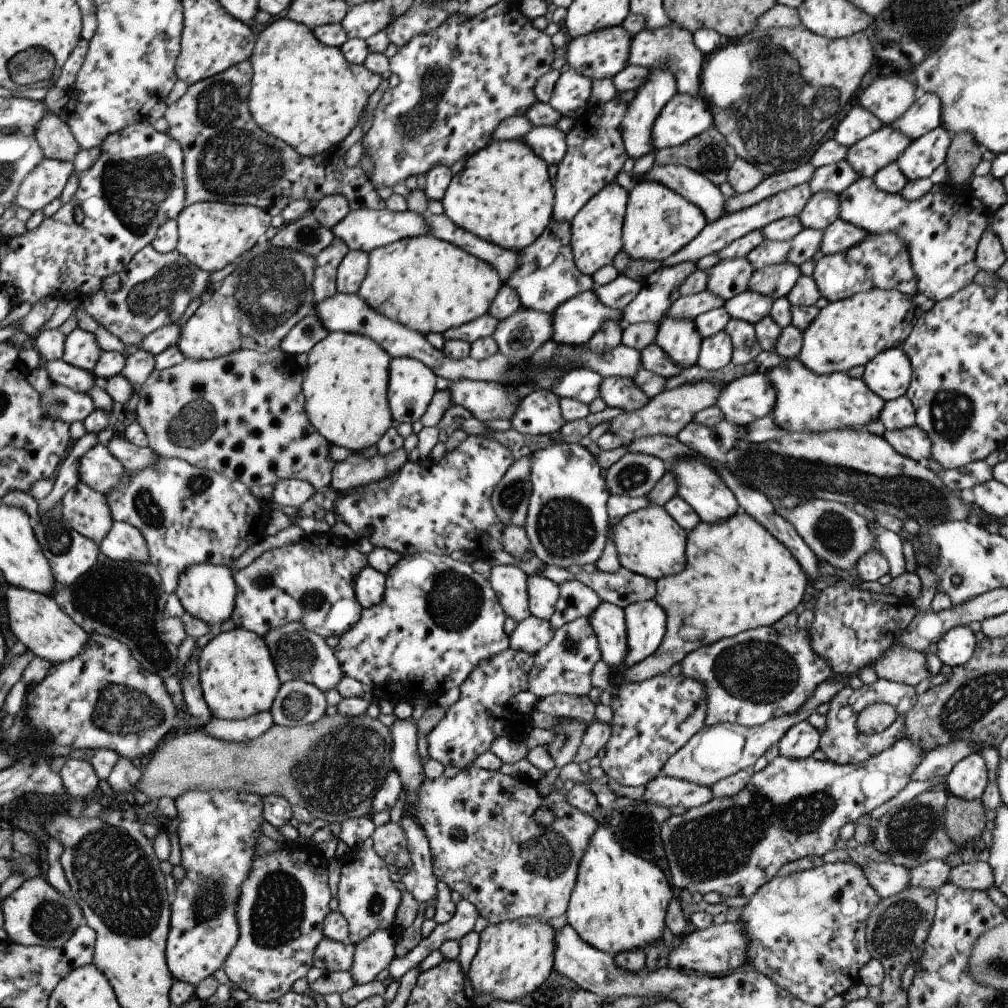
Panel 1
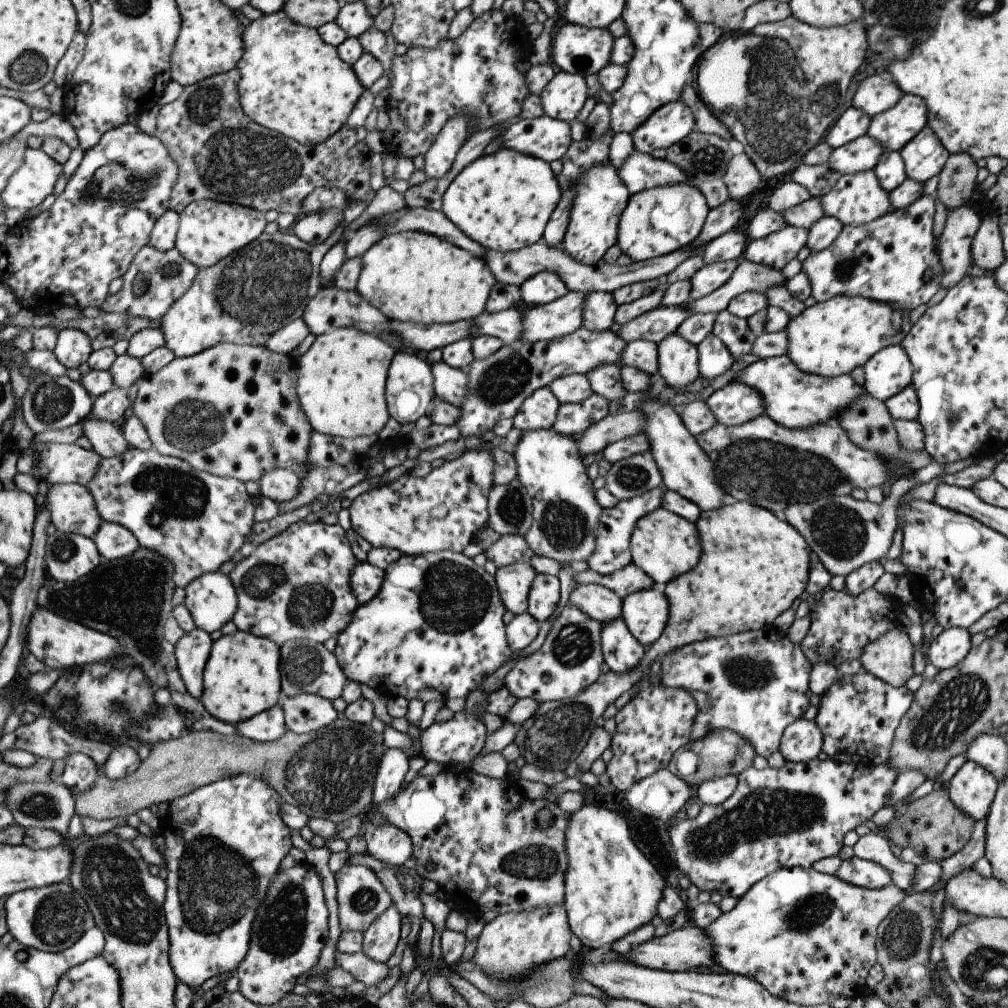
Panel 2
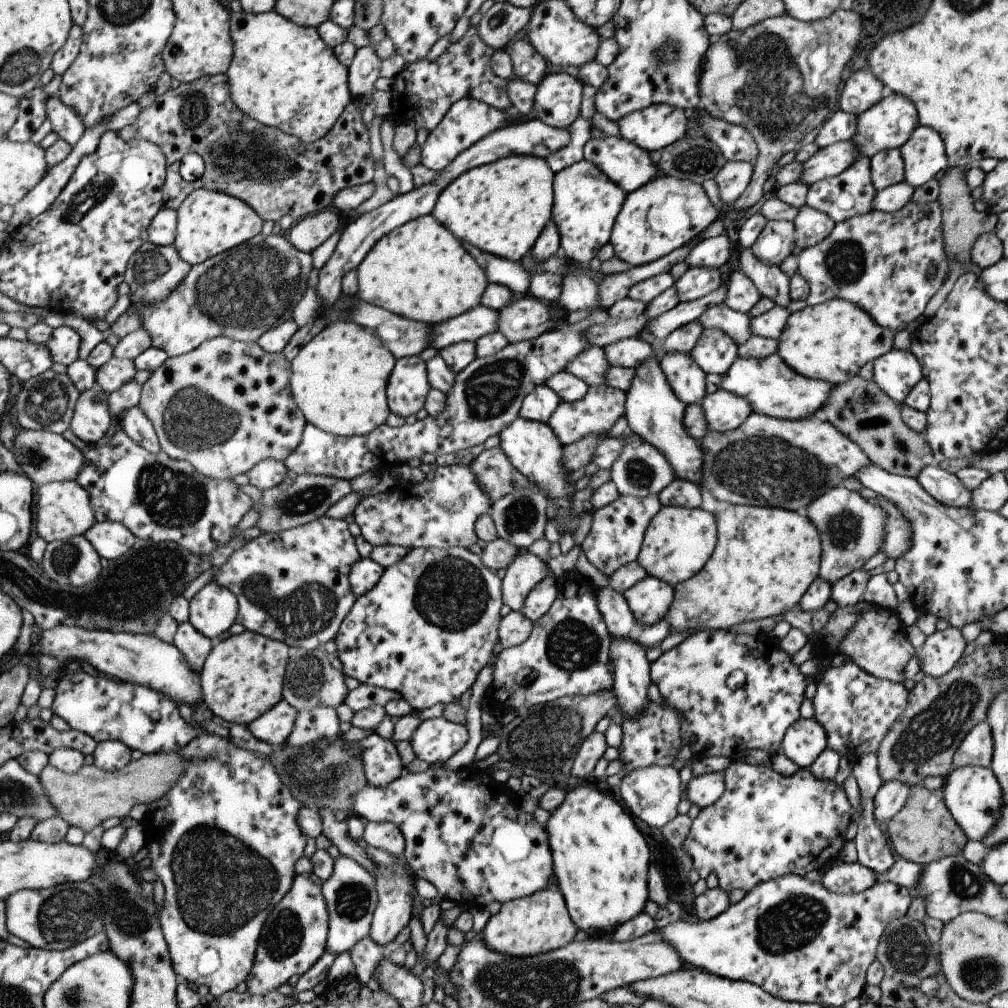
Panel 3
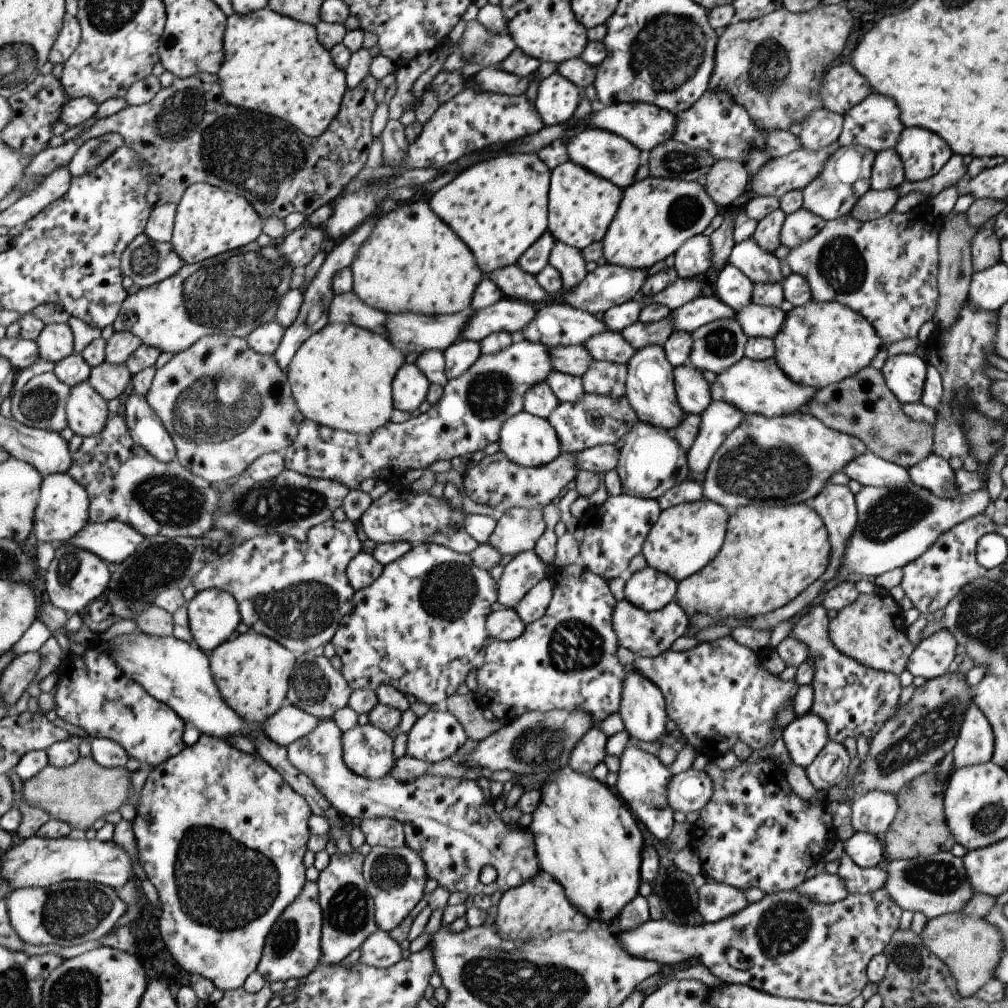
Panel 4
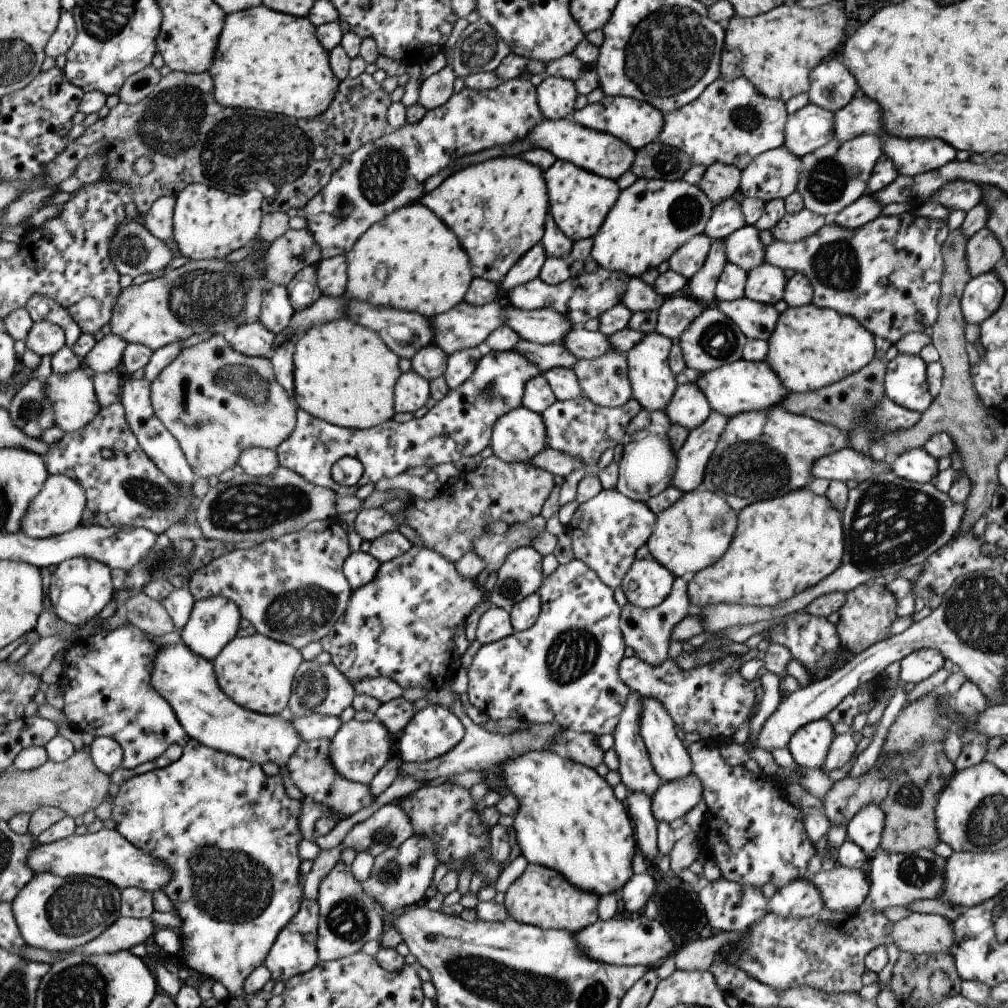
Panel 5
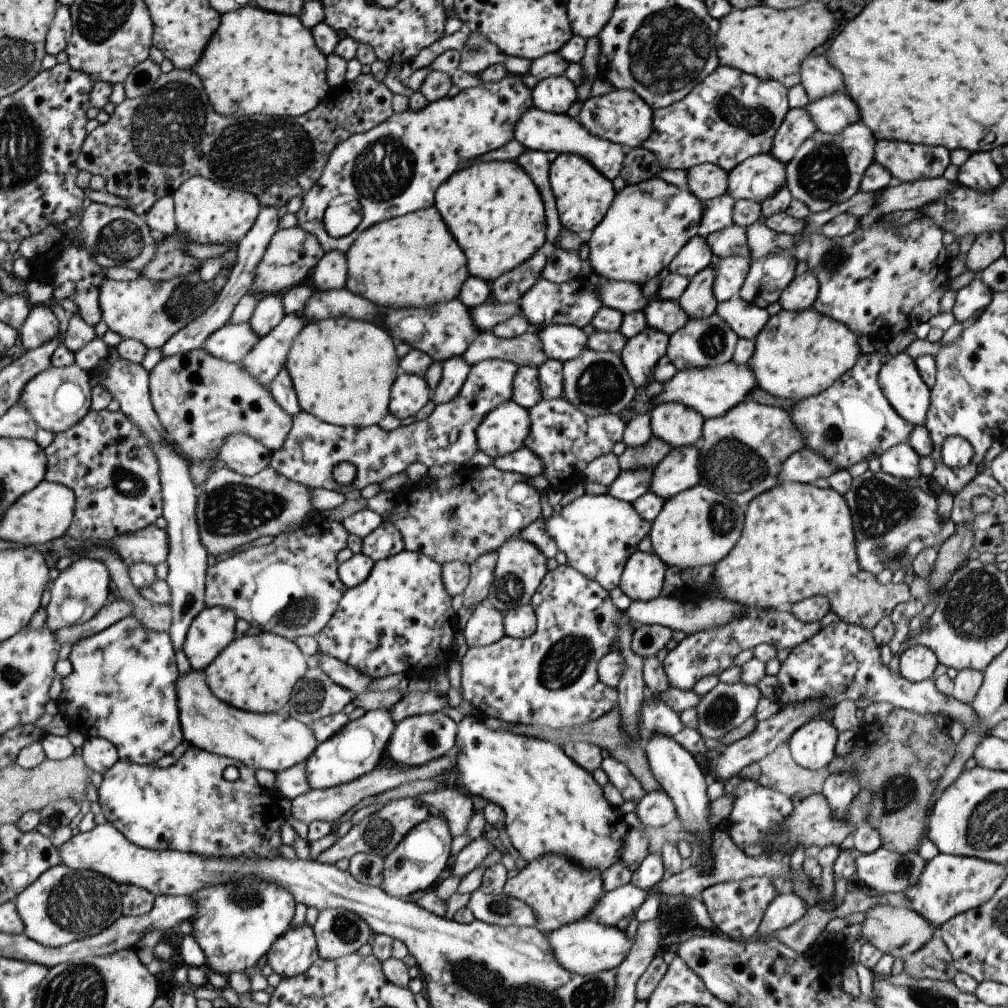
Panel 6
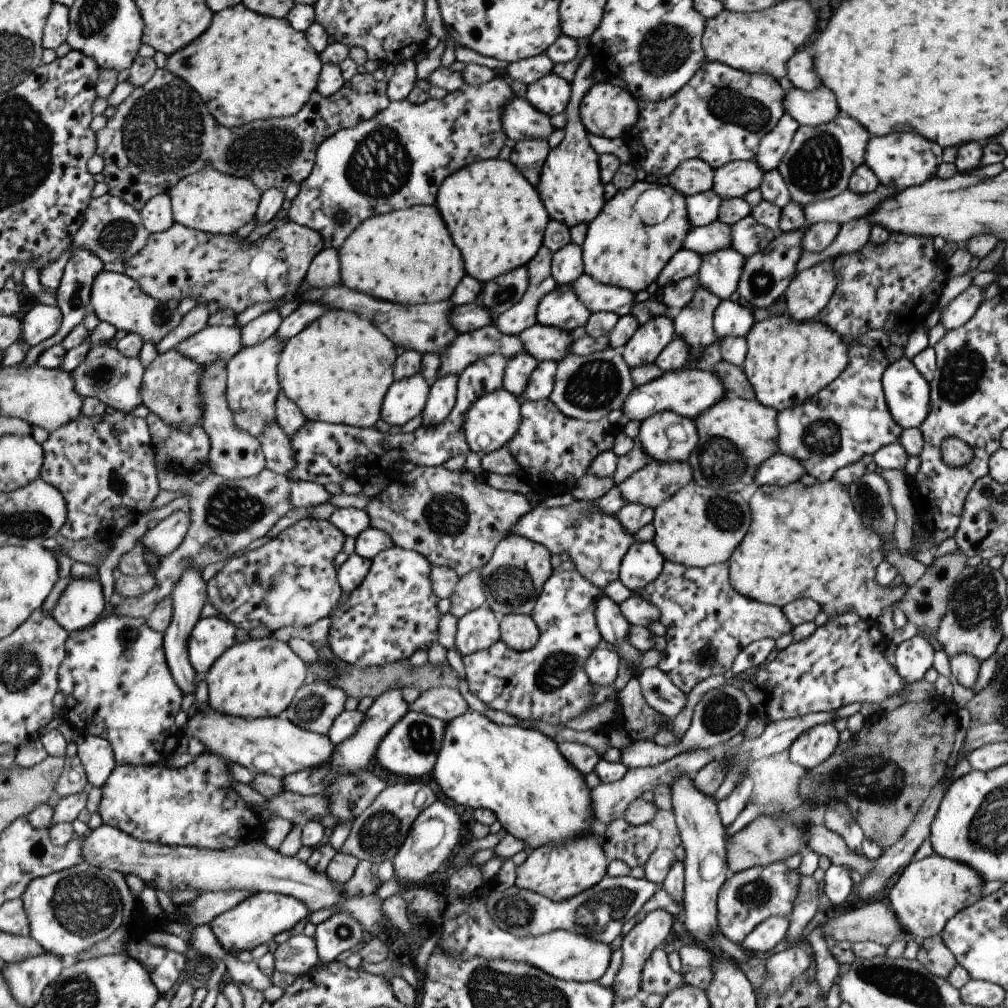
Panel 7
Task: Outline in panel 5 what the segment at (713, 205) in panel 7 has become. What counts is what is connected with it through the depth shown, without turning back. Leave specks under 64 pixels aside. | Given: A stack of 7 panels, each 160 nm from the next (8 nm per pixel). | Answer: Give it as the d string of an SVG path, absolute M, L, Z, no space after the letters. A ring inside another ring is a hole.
M731 196L713 206L703 234L710 240L724 239L746 224L740 211L738 196Z

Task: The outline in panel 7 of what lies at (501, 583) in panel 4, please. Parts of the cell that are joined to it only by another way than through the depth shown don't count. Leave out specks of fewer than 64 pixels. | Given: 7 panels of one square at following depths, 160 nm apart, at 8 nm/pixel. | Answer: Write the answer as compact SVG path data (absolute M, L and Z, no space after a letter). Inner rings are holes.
M523 536L501 538L493 548L489 561L479 568L485 606L497 616L497 620L512 613L532 616L533 604L552 572L550 553L541 544Z

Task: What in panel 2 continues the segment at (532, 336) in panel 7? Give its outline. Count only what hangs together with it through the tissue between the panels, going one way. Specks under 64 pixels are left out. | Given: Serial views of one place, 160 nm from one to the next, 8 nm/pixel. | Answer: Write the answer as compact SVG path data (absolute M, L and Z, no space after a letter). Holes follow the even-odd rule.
M642 339L625 343L619 364L637 368L649 376L657 373L656 344Z

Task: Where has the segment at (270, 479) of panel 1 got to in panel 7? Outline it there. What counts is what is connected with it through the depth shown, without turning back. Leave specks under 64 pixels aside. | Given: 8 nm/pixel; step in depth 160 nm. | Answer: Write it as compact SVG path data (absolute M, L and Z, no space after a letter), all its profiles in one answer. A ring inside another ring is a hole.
M175 349L158 354L144 367L139 390L141 405L169 426L175 428L196 426L201 418L201 394L199 394L201 374L203 374L201 364L180 355ZM271 422L257 439L263 452L267 468L275 474L287 477L287 472L291 472L297 462L295 454L291 452L290 438L281 432L281 428L275 422Z

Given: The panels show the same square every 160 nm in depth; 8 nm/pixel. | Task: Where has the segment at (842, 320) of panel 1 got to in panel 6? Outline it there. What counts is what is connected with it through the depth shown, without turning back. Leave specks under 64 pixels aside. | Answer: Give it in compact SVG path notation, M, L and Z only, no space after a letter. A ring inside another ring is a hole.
M813 309L780 311L771 316L753 338L753 354L747 366L753 372L755 386L773 400L799 401L816 396L853 367L860 354L857 338L845 324Z

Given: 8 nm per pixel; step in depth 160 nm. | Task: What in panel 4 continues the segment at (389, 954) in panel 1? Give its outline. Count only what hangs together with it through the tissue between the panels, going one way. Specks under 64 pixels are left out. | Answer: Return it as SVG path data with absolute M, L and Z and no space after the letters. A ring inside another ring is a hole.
M407 845L397 848L370 847L362 862L362 877L374 904L376 928L388 933L411 912L419 902L427 881L423 861Z

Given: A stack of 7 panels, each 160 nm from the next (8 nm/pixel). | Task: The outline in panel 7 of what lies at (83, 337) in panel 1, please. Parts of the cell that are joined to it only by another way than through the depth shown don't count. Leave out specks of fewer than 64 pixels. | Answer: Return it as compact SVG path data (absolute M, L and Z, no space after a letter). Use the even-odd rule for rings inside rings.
M35 303L27 312L20 314L21 337L30 347L53 336L59 328L59 307Z

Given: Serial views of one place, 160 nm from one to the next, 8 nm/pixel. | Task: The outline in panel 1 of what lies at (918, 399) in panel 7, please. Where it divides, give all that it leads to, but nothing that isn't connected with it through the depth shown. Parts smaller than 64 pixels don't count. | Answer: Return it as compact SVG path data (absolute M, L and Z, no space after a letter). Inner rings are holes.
M900 347L876 354L867 364L864 364L861 377L867 388L884 401L903 396L910 378L910 362Z

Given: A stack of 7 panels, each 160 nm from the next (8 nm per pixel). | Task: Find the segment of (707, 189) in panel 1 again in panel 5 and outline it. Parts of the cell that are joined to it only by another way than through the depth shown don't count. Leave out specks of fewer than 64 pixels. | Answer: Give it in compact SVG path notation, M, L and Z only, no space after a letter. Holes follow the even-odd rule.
M542 118L542 121L525 139L535 147L548 150L556 159L566 160L577 166L577 168L582 168L587 172L614 181L623 172L630 170L635 156L634 150L630 146L622 143L614 136L579 126L565 118L556 121Z

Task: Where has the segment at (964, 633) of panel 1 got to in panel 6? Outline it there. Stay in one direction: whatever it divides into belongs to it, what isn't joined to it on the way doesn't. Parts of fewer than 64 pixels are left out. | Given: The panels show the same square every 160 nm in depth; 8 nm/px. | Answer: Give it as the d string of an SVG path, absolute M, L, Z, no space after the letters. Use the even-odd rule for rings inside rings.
M921 644L909 646L899 655L897 662L899 663L899 675L909 682L931 679L938 664L935 654Z

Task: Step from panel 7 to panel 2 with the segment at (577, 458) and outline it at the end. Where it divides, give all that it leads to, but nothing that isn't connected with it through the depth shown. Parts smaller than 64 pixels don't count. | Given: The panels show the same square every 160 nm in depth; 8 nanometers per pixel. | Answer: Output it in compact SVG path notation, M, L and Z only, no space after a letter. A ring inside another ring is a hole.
M594 393L581 403L560 403L551 429L556 434L572 438L608 415L608 404L607 398Z

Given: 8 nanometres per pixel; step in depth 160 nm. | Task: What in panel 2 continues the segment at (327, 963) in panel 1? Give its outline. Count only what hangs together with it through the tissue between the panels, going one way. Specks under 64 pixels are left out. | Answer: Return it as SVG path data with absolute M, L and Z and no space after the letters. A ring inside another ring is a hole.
M335 952L335 968L340 968L353 976L355 981L362 982L365 987L377 984L381 978L387 976L389 968L387 965L373 962L363 952L357 954L343 954Z

